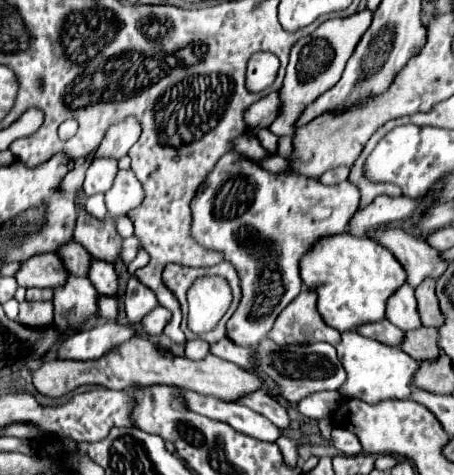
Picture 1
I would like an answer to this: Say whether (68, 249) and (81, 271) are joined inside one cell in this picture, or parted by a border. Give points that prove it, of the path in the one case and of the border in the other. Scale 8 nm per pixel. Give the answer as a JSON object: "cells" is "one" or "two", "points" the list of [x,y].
{"cells":"one","points":[[79,260]]}

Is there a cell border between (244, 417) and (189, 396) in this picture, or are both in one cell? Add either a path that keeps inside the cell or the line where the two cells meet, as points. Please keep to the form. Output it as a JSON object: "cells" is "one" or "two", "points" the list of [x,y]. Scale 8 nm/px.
{"cells":"one","points":[[235,408],[211,412],[195,403]]}

